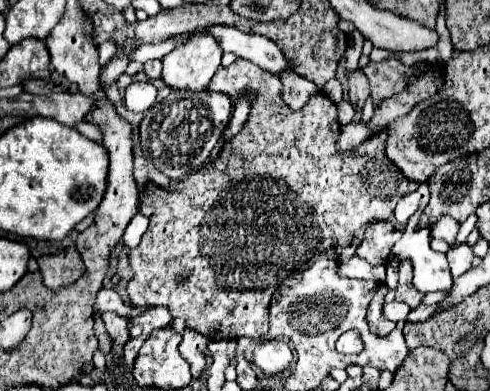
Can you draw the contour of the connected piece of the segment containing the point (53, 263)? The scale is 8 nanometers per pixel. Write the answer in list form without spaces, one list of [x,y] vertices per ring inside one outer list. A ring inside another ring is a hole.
[[[74,247],[62,249],[56,255],[44,255],[38,259],[44,285],[52,291],[60,291],[78,281],[84,275],[84,263]]]

